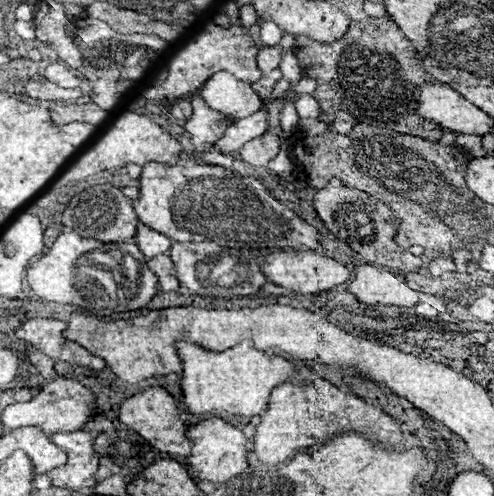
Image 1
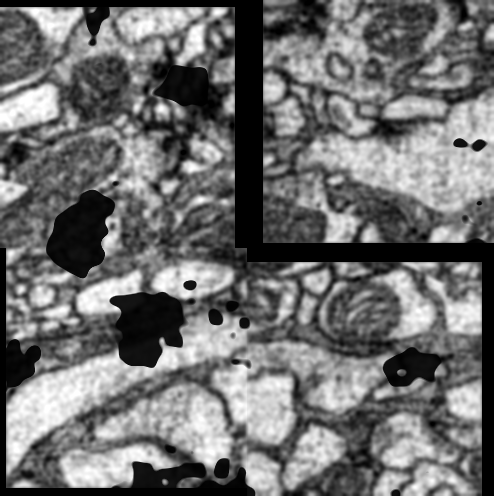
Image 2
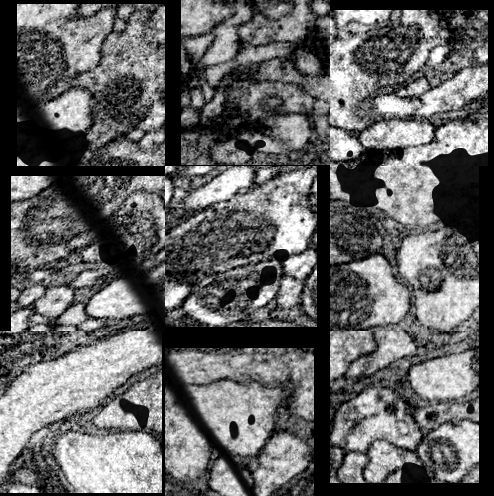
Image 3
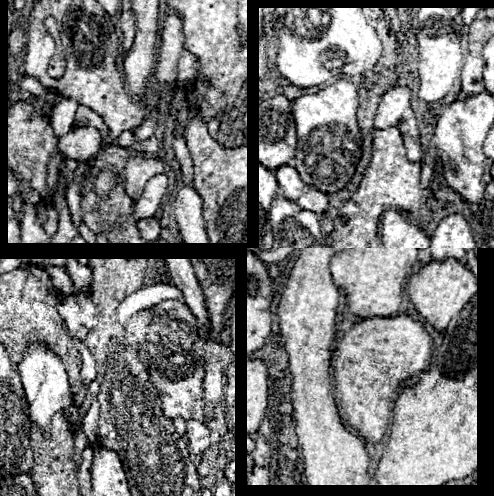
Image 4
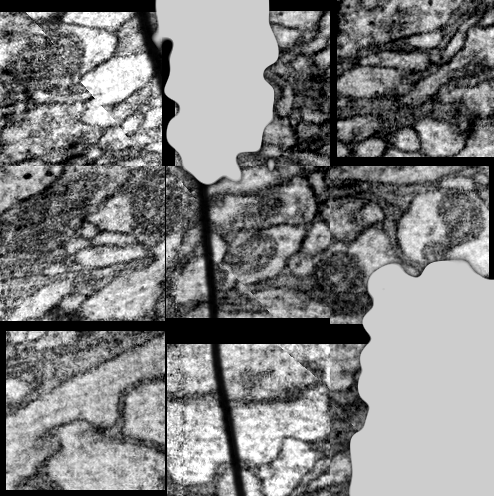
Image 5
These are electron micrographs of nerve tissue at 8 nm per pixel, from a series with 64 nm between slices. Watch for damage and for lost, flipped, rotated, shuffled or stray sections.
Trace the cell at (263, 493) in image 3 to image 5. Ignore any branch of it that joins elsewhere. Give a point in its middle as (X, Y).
(297, 457)

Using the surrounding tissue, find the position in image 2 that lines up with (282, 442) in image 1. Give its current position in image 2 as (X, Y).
(209, 453)

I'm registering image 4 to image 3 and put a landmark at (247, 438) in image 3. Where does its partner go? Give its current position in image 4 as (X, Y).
(398, 250)

